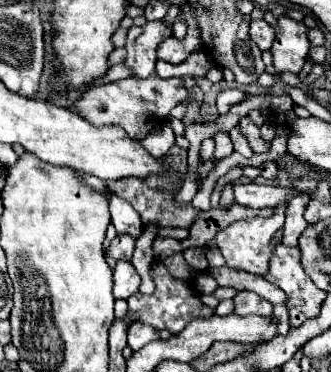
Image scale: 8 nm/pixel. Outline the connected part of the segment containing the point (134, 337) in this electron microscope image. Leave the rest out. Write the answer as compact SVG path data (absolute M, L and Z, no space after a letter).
M133 322L127 330L127 336L129 336L127 342L133 350L141 350L145 344L149 344L153 340L159 340L159 332L145 322Z

